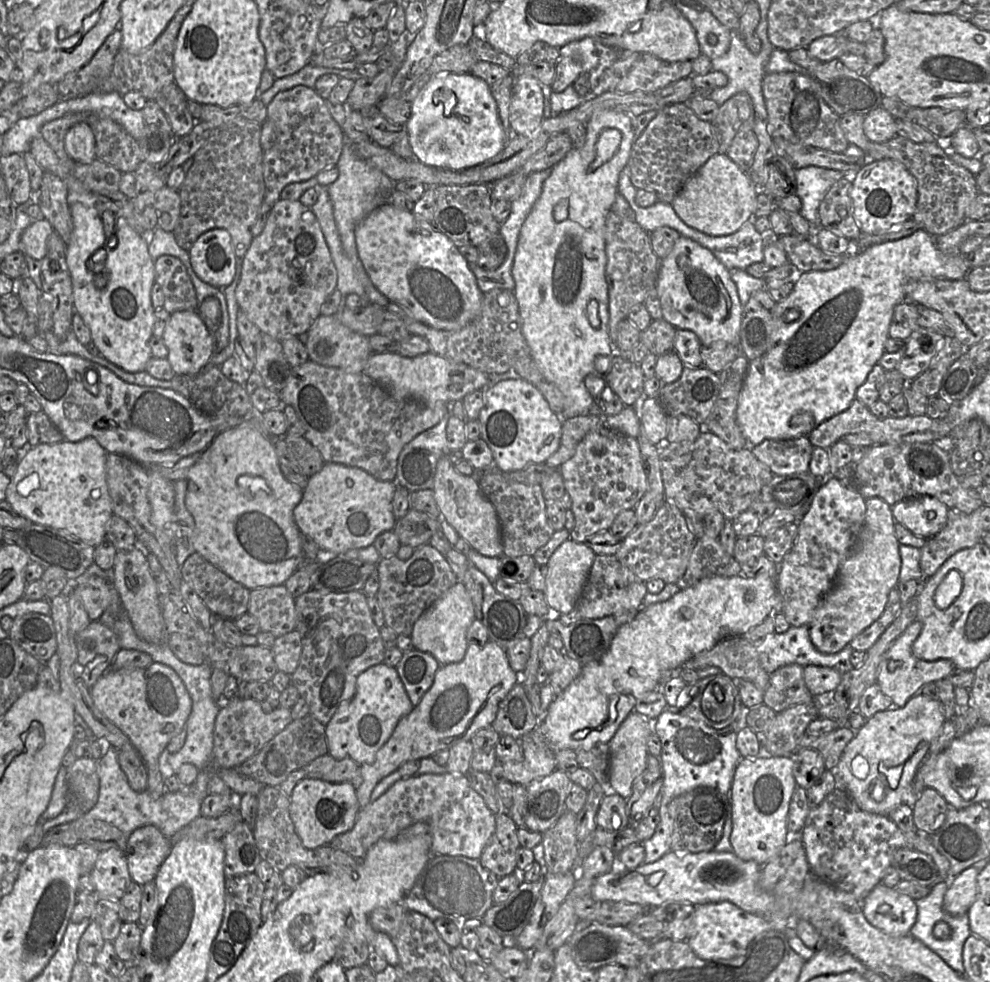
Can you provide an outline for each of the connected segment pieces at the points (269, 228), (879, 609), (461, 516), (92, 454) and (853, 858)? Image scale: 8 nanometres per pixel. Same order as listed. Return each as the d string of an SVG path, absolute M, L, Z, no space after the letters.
M279 199L268 214L268 218L263 231L251 241L250 247L243 257L241 275L239 283L236 286L235 296L239 309L242 310L248 319L254 323L262 333L270 335L272 338L282 341L287 336L305 335L314 321L321 315L320 308L326 298L336 290L337 270L331 258L331 254L321 227L318 221L303 220L303 214L307 212L309 207L304 206L298 200Z
M878 497L865 499L863 527L851 552L839 567L834 586L823 597L809 624L814 647L825 654L841 651L864 629L875 622L885 610L889 593L899 583L901 556L895 535L891 506Z
M447 455L437 463L432 489L410 492L409 507L447 521L471 548L487 557L503 556L500 523L493 504L483 495L476 476L457 472Z
M93 437L78 442L64 439L28 447L7 487L5 500L15 512L32 523L64 530L95 548L105 539L107 525L113 515L106 482L106 459L107 452Z
M835 789L820 804L811 808L799 833L812 875L830 886L850 894L859 901L863 901L881 882L885 870L892 864L894 853L900 848L910 848L930 856L937 866L941 878L939 883L945 882L949 886L951 880L948 860L934 847L929 836L922 831L918 833L902 832L888 817L862 811L847 791L840 789Z

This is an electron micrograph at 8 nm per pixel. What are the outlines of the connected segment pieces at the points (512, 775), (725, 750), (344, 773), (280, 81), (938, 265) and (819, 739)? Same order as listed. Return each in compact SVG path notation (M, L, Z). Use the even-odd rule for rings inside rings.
M767 574L747 577L714 576L702 579L692 587L681 589L670 599L641 607L630 622L617 630L607 652L600 660L583 664L581 672L546 709L537 727L520 739L523 750L522 762L499 763L489 773L496 781L505 779L515 785L526 785L532 780L550 775L556 770L554 754L558 750L588 750L597 743L609 743L624 719L634 711L636 702L655 691L665 672L682 666L686 661L713 648L719 641L730 636L743 636L761 624L773 610L780 612L781 599L774 581Z
M670 708L653 720L654 733L661 740L659 758L663 785L658 807L659 823L653 836L642 842L645 850L643 864L653 863L671 851L673 820L669 805L675 797L700 786L717 788L725 794L731 791L735 768L742 758L736 747L737 734L747 727L747 713L748 711L742 711L737 720L723 729L714 729L691 718L680 716L678 711Z
M325 754L311 761L303 769L308 778L330 783L351 783L355 789L362 783L360 765L350 758L336 760Z
M308 63L294 74L282 78L276 78L272 86L265 92L261 93L258 99L267 106L279 92L289 90L298 85L305 85L309 88L314 88L317 79L328 73L336 74L340 78L349 78L353 81L360 77L355 70L320 67Z
M919 229L907 237L863 247L859 252L847 255L844 262L832 270L814 270L803 272L791 293L784 300L776 303L772 316L772 332L766 351L758 358L749 361L747 373L738 396L737 423L747 442L747 446L756 446L764 440L788 440L808 434L825 420L849 408L856 398L856 390L862 385L869 372L885 353L885 343L889 338L889 327L896 305L906 299L905 287L909 282L933 279L961 280L969 272L969 258L965 255L946 255L940 252L933 241L933 236Z
M840 726L834 731L822 735L804 734L798 743L798 750L814 749L823 759L826 770L834 770L847 744L854 738L855 732L849 726Z

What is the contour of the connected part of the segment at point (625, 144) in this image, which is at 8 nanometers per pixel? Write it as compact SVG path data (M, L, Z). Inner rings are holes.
M600 111L590 118L585 128L584 145L571 149L550 168L541 194L521 227L511 269L515 283L513 293L518 302L523 336L544 379L555 384L563 394L562 419L590 414L596 399L587 389L585 379L596 371L598 356L610 356L612 353L608 330L600 330L591 325L587 306L592 299L608 304L605 225L618 189L620 173L627 166L635 140L632 117L623 112ZM606 128L618 129L622 134L621 143L611 159L590 171L589 165L594 162L596 156L595 143Z

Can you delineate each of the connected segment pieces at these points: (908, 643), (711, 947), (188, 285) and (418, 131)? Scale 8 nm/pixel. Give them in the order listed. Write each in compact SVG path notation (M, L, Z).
M916 619L900 634L886 650L879 663L876 683L881 691L891 699L893 706L903 707L910 698L915 696L920 688L930 682L946 679L954 669L954 664L948 659L925 661L912 653L912 645L919 636L922 623Z
M729 901L703 903L695 906L687 944L702 960L728 960L742 955L758 935L769 930L764 916L746 912Z
M161 255L154 260L154 266L155 282L161 286L164 294L164 304L162 308L167 310L170 314L184 310L197 312L198 303L196 291L183 262L171 255Z
M449 72L433 77L414 99L411 116L404 124L404 129L409 134L410 145L418 161L451 170L465 170L490 160L504 149L509 139L499 118L497 103L490 85L471 73Z

